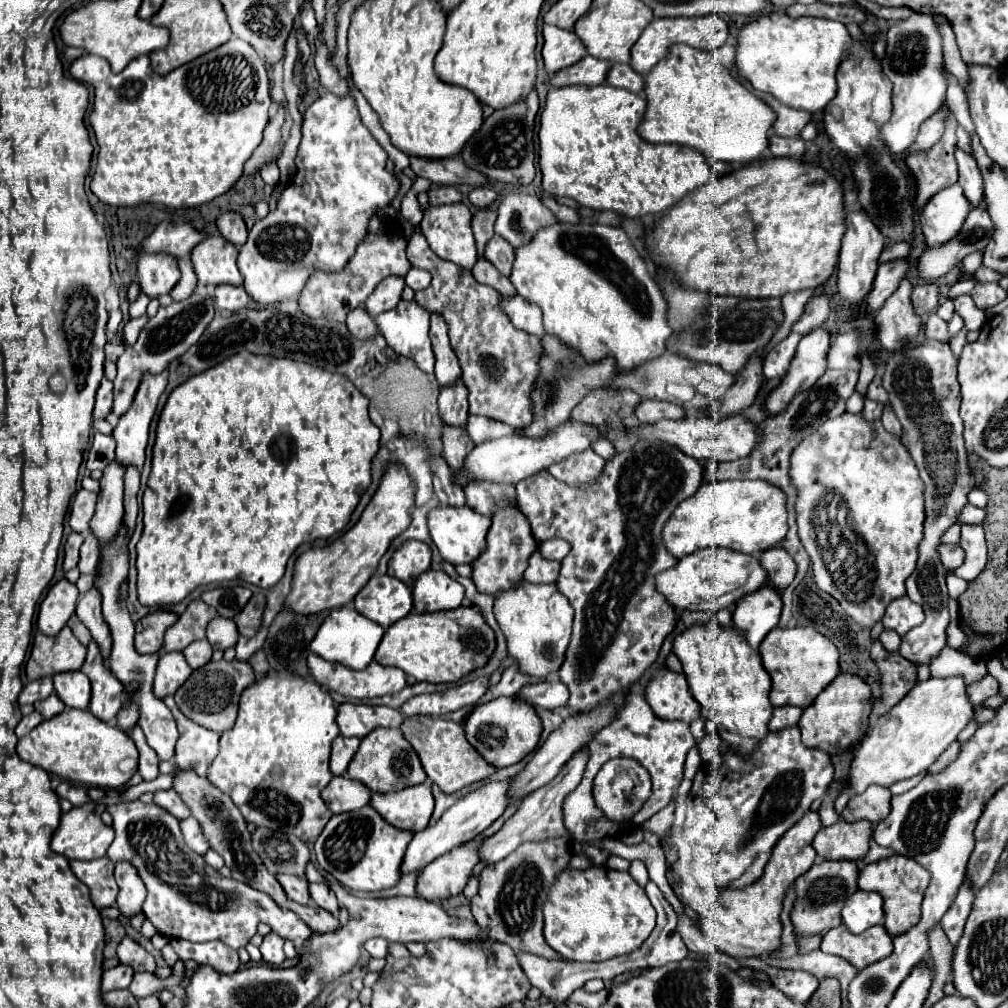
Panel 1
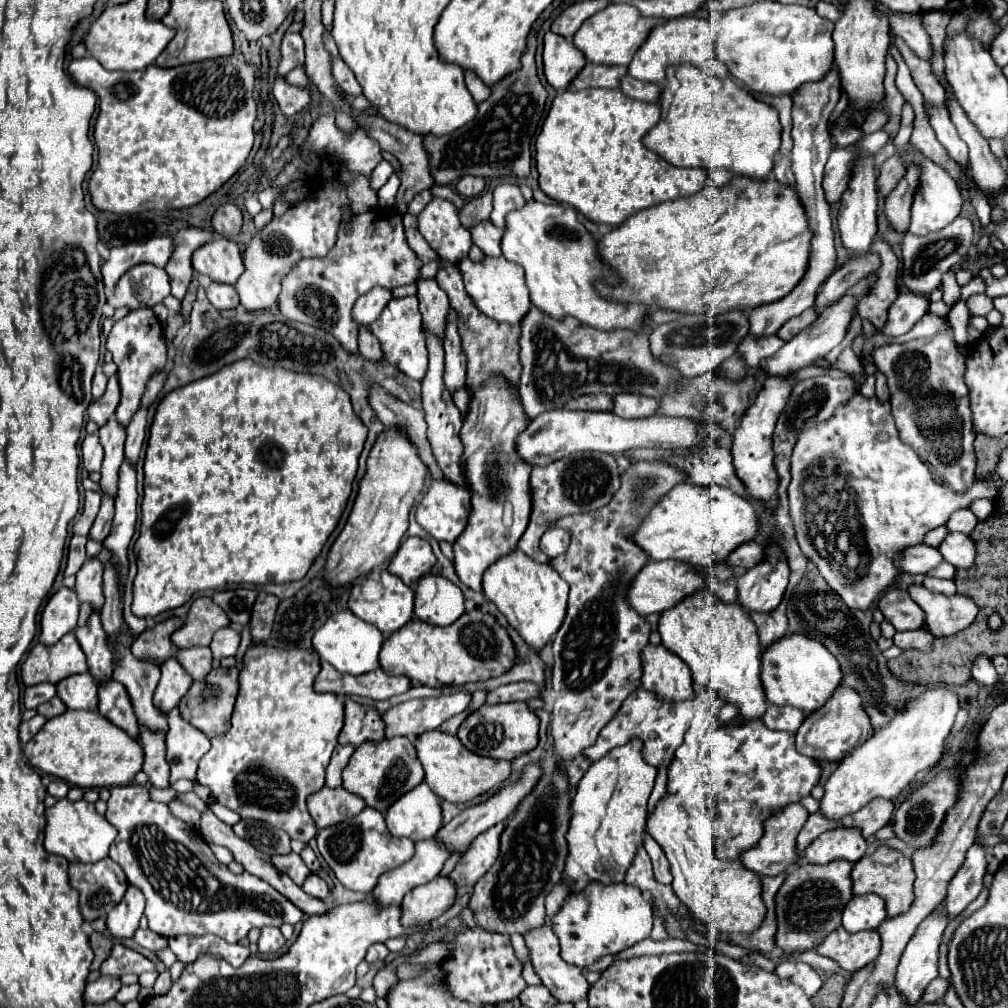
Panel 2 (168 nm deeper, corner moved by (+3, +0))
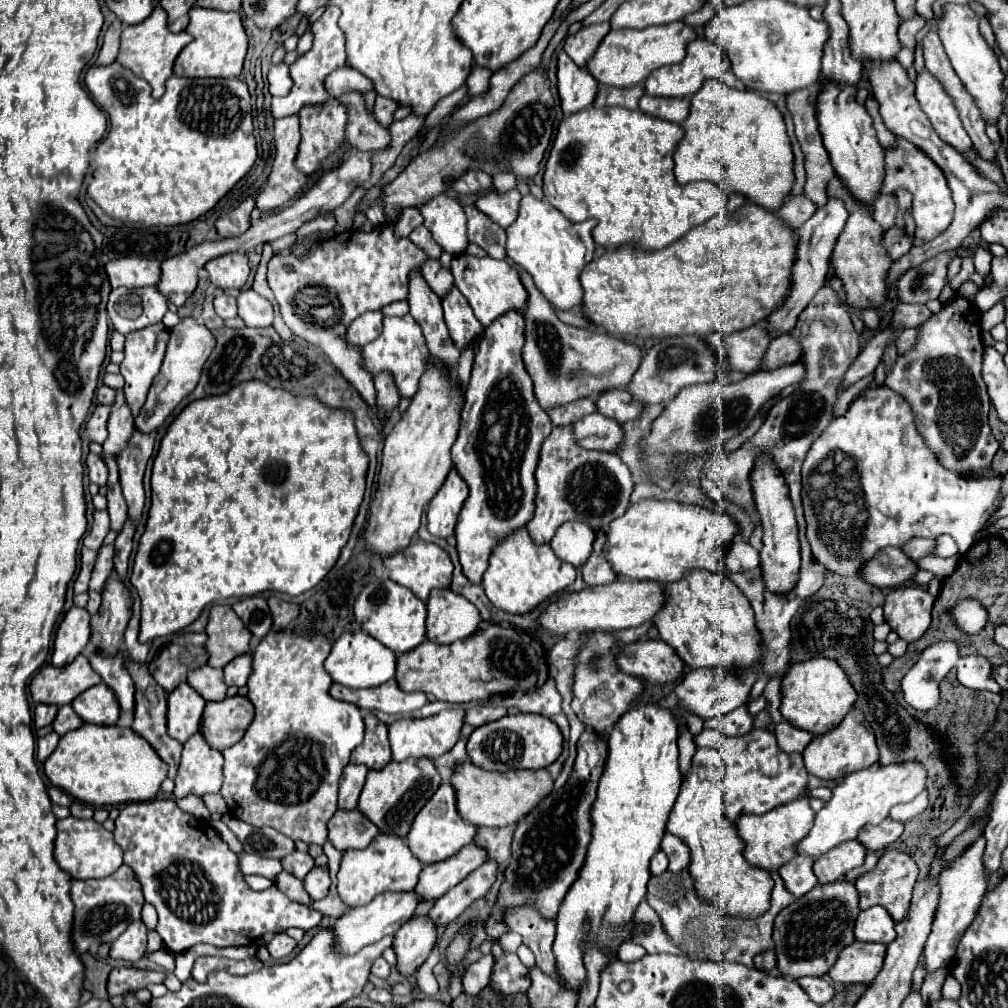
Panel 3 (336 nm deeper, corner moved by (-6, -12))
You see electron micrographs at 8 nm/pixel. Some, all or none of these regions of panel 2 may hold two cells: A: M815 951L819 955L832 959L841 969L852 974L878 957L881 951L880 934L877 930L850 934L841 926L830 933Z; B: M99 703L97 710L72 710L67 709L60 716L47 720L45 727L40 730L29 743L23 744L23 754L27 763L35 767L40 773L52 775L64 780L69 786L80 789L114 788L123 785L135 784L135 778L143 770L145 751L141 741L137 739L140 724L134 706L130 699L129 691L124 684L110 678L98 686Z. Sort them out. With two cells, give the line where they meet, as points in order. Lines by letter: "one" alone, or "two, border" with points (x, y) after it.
A: one
B: two, border (96, 710), (116, 724), (136, 738)

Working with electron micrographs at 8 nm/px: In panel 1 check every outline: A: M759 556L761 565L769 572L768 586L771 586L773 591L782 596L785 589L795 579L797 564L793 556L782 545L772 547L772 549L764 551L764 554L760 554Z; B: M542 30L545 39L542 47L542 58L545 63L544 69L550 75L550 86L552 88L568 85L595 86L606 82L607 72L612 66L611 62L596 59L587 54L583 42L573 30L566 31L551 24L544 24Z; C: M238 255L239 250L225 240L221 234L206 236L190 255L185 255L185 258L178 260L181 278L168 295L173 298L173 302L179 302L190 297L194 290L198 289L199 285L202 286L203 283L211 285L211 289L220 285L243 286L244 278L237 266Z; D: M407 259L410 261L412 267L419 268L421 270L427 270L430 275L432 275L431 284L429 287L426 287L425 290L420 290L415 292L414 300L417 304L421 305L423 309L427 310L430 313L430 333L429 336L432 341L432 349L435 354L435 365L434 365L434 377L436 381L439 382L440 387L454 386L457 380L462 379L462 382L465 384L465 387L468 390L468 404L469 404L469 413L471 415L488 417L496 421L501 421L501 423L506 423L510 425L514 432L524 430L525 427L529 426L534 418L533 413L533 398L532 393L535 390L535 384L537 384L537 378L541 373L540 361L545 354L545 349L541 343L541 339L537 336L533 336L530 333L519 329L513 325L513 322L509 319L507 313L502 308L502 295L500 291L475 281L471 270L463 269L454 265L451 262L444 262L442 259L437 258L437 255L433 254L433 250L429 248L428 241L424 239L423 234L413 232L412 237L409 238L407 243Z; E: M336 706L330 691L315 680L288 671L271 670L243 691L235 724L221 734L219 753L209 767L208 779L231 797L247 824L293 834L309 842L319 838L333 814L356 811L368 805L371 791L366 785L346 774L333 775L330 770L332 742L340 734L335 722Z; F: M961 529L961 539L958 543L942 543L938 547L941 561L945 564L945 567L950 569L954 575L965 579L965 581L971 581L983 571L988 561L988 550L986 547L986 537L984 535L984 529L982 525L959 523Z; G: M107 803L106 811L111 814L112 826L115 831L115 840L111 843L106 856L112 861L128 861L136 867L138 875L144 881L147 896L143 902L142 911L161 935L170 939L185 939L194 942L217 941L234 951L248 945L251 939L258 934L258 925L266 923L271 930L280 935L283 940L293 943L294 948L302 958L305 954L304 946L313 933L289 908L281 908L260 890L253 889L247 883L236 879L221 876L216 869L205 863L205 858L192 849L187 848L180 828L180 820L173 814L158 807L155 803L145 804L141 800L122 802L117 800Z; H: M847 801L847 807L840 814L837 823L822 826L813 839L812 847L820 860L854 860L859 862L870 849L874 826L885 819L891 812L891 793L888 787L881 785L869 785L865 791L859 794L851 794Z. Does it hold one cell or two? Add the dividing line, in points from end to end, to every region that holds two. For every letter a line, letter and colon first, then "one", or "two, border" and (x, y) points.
A: one
B: two, border (588, 54), (585, 54), (573, 64), (559, 68), (550, 76)
C: two, border (190, 255), (192, 269), (199, 284)
D: two, border (430, 314), (439, 315), (446, 324), (449, 343), (460, 368), (460, 378)
E: two, border (334, 776), (320, 791), (320, 796), (326, 806), (334, 813)
F: two, border (960, 542), (964, 550), (964, 561), (952, 571)
G: one
H: two, border (841, 818), (847, 821), (865, 819), (873, 826)

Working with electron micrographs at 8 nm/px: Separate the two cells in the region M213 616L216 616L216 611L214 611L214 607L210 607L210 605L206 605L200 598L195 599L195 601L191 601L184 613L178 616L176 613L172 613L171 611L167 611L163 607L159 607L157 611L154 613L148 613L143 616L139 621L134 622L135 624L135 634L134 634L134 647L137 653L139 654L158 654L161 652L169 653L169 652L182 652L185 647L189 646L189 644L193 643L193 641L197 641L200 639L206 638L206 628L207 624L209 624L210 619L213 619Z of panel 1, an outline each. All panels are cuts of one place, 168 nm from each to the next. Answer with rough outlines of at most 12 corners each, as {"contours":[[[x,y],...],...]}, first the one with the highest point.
{"contours":[[[191,601],[165,630],[161,652],[205,639],[214,607]],[[159,607],[134,622],[139,654],[158,654],[178,615]]]}

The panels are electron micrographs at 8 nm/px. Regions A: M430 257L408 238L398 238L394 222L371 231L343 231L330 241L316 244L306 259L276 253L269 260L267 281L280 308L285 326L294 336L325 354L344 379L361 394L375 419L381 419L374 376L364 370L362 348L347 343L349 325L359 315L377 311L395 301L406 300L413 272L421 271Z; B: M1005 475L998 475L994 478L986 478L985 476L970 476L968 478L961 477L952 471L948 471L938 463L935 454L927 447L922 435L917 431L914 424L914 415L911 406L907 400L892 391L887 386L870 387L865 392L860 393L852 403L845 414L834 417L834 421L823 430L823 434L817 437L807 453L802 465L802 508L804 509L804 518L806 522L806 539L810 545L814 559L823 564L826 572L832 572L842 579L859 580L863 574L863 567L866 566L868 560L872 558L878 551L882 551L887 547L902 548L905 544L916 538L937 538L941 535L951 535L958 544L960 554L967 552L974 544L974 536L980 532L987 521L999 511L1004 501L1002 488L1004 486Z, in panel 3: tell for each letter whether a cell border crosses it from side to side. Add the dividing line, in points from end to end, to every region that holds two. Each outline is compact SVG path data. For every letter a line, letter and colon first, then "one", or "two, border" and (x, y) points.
A: one
B: one

